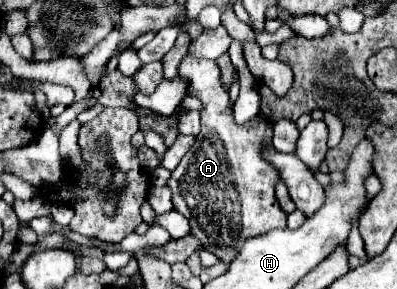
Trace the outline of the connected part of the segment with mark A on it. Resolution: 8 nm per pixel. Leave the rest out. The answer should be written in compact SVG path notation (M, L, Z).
M185 54L179 64L179 76L187 80L189 96L199 98L203 108L201 132L169 180L173 208L189 220L191 234L201 240L205 250L221 262L231 264L247 238L287 226L287 214L275 196L275 186L281 176L277 168L263 158L263 148L273 142L273 128L263 114L253 116L245 124L235 122L233 102L229 90L223 88L221 68L215 60Z

